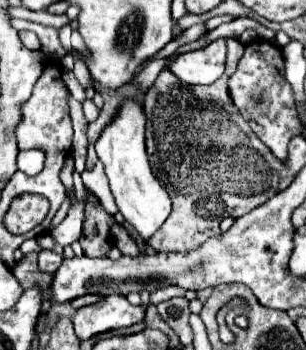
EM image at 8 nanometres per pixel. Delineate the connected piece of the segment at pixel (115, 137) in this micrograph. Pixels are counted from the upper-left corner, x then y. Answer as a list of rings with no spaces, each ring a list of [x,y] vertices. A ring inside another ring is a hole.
[[[127,99],[121,105],[115,119],[105,127],[99,141],[95,143],[95,151],[105,165],[105,175],[109,179],[109,187],[119,207],[119,213],[139,233],[143,241],[149,241],[149,237],[169,217],[171,199],[149,167],[149,159],[145,151],[145,113],[137,101]]]

